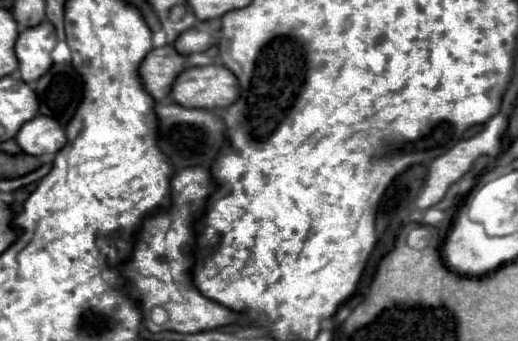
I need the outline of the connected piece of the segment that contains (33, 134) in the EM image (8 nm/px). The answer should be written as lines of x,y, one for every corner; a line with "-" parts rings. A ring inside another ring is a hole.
36,116
28,124
24,124
24,128
20,128
16,142
24,154
42,156
56,154
66,144
66,136
56,120
48,120
48,116

